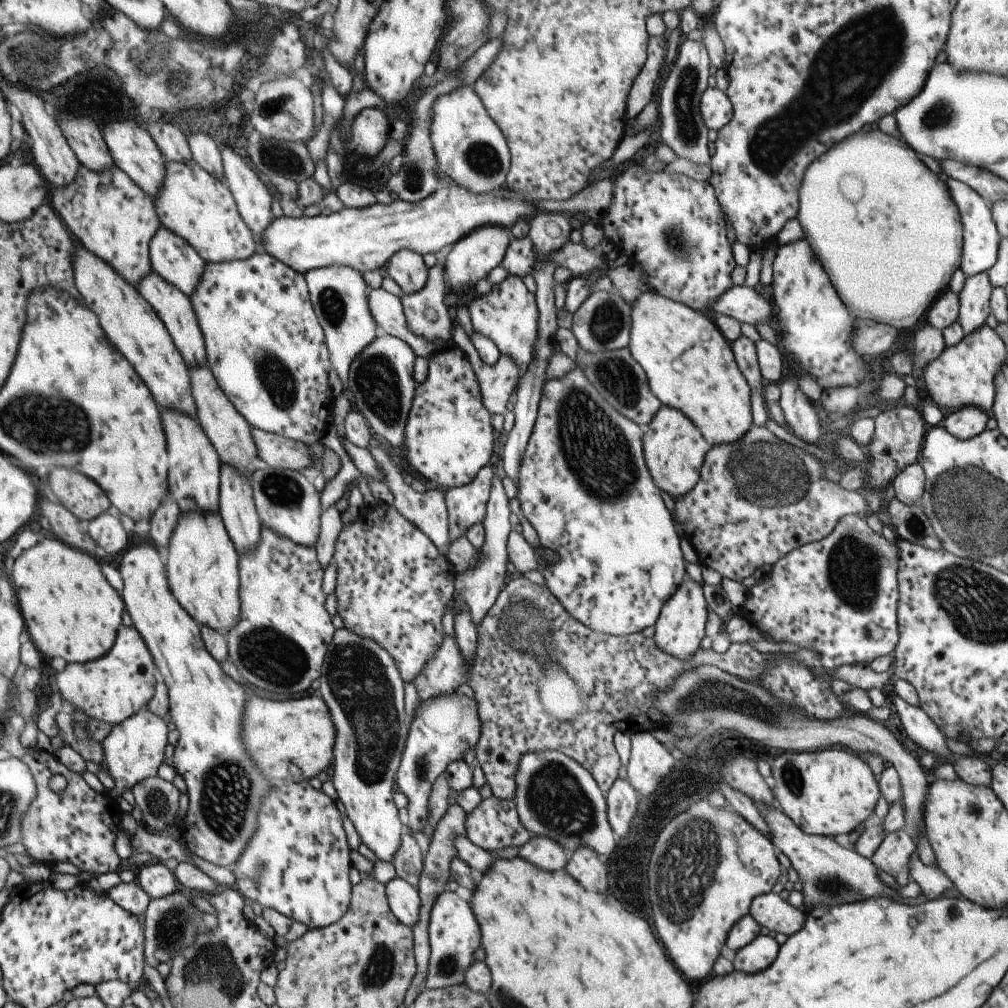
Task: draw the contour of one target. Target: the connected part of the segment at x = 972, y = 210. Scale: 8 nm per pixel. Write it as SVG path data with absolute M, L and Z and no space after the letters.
M947 177L944 181L953 204L957 207L958 217L962 226L962 255L958 269L964 276L971 276L986 270L995 262L999 233L996 231L990 208L983 199L969 186L957 179Z

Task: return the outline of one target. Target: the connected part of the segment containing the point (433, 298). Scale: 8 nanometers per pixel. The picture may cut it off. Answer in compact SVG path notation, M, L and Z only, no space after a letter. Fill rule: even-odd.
M445 261L437 262L428 268L427 280L421 290L399 298L402 304L406 327L418 337L441 345L448 339L451 341L451 323L449 312L443 298L447 288L444 284Z

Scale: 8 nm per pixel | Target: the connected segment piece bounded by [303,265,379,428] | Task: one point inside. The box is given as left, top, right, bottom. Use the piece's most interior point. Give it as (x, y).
(338, 295)

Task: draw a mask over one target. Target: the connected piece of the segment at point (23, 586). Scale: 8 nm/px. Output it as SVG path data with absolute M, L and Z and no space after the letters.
M49 538L25 550L11 566L21 610L25 615L26 628L36 647L43 653L45 661L60 656L67 662L86 663L96 661L111 652L121 628L123 612L127 610L123 594L119 594L101 572L101 564L87 552L72 547L59 538Z

